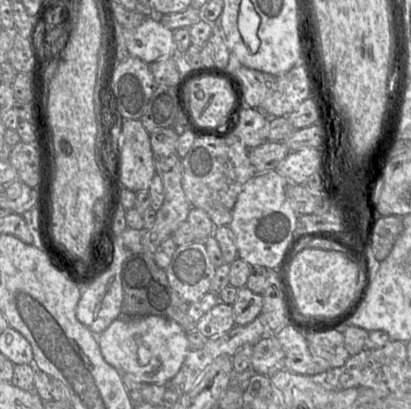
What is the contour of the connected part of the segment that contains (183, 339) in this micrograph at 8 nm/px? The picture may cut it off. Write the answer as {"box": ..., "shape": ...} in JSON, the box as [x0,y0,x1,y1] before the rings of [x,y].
{"box":[97,316,189,383],"shape":[[[161,316],[117,318],[97,338],[106,362],[120,371],[124,378],[140,383],[166,383],[178,373],[189,352],[187,333],[177,322]]]}

